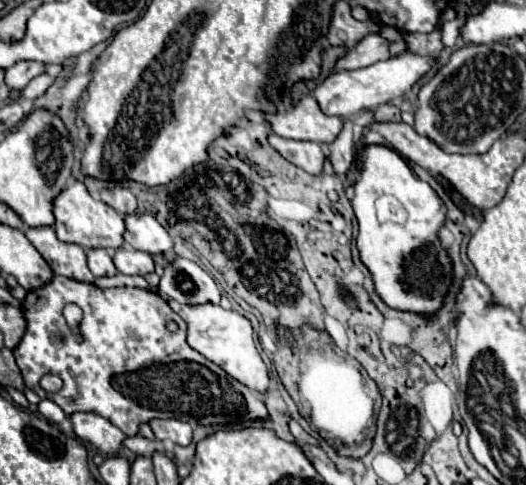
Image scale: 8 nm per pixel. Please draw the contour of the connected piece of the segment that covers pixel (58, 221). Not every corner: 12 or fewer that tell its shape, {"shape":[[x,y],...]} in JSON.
{"shape":[[79,180],[53,200],[53,230],[85,248],[123,246],[123,216]]}

